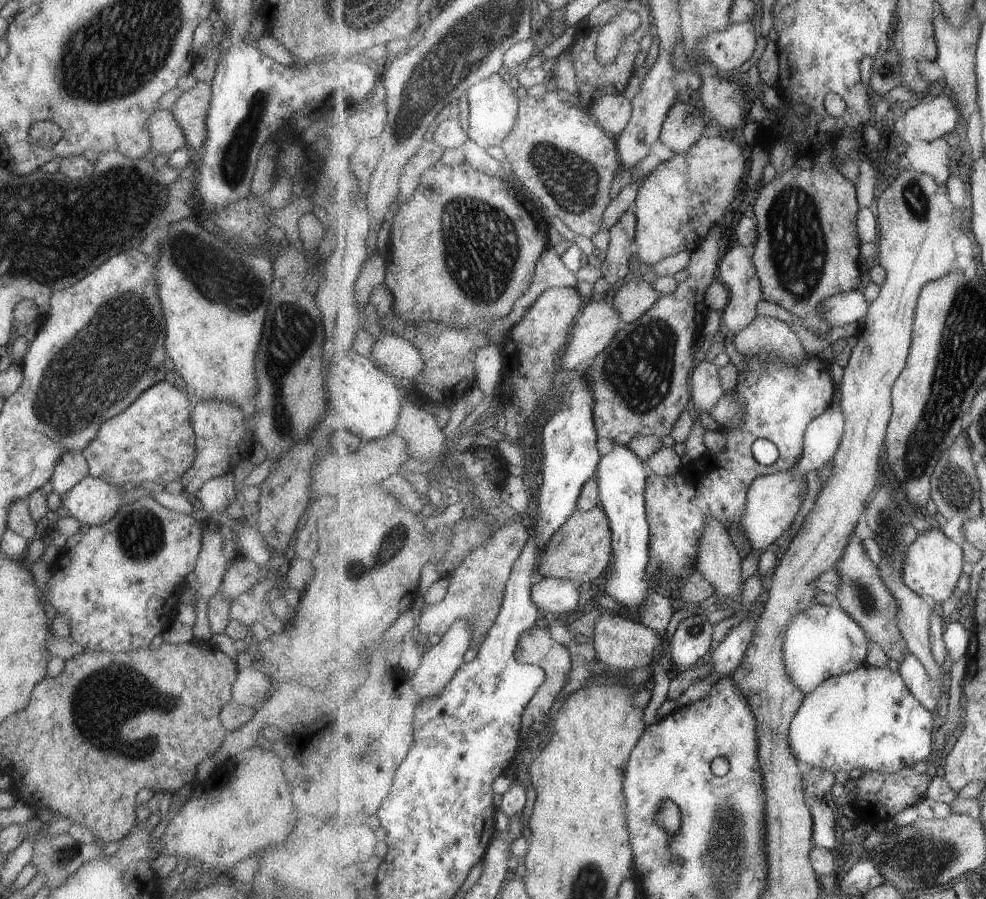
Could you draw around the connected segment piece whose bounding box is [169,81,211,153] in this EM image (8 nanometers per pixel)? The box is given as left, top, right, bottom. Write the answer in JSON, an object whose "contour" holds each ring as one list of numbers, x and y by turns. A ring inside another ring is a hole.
{"contour":[[197,81,196,84,193,88,182,92,169,110,171,116,175,118,177,126,183,132,185,147,188,146,193,153,201,150,201,146,205,142,205,114,207,114,207,106,209,106,209,98,211,98,209,82]]}

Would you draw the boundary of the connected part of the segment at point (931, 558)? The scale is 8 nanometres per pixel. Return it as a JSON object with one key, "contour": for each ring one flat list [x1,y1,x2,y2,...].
{"contour":[[935,525,921,532,921,536,909,546,903,578,905,584,916,594,930,600,940,606,957,594,957,582,963,573,963,548,943,534,942,530]]}

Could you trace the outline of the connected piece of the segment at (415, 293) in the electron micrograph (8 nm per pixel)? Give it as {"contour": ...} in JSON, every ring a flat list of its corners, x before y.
{"contour":[[435,164,431,166,425,174,423,174,419,188,412,197,405,200,402,196,395,200,394,204,389,206,387,216,385,216,385,223,383,226,392,228,392,255,386,260,386,286,392,293,394,300,393,303,393,316,397,322,412,322,414,324,426,324,427,322,434,321,443,324,446,327,455,326,455,328,465,328,471,326,483,318,501,318,507,316,515,307,515,304,522,299,523,294,529,290,533,283,538,262,542,259,543,252,549,247,548,244,548,229,549,225,547,220,541,220,541,210,527,200,519,190,515,190,515,186,511,186,509,182,483,174,479,170,475,170,469,164,459,164,456,166,443,166,443,164]]}

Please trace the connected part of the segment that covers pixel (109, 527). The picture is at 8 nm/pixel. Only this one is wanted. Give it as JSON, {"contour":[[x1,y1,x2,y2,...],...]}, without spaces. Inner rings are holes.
{"contour":[[151,497,139,498,136,502,131,504,122,504,115,512,115,516,111,518,106,524,87,526,83,524,79,530,67,538,65,546,61,549,59,554,59,568,57,572,51,575,51,578,46,583,47,594,46,600,55,609,56,614,63,614,67,618,67,626,69,626,70,638,73,640,75,647,79,651,89,652,135,652,139,648,147,648,151,640,157,635,163,633,170,625,176,622,175,614,177,614,177,606,180,602,180,594,187,586,185,577,189,572,194,570,195,562,200,552,202,534,200,532,197,519,183,514,183,512,176,512,163,508,152,500]]}

